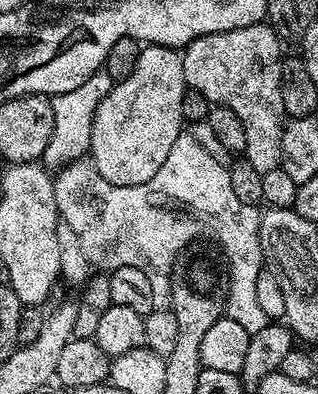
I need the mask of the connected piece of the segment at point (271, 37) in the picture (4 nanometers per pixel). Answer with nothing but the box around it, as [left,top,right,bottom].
[182,22,285,171]

